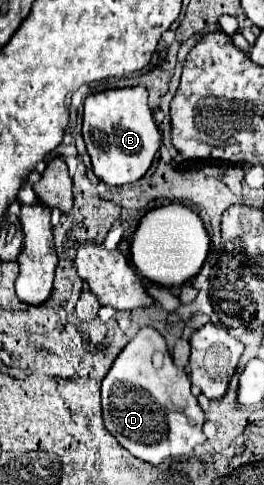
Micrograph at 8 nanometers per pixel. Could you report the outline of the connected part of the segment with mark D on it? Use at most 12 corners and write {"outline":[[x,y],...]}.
{"outline":[[141,328],[103,378],[105,428],[143,462],[189,455],[205,414]]}

